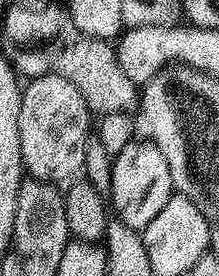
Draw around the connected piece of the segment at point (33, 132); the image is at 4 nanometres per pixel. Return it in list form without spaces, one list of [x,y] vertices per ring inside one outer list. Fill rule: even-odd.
[[[48,74],[48,76],[36,76],[26,81],[19,97],[17,130],[21,138],[23,166],[30,179],[45,180],[59,186],[78,177],[84,171],[86,146],[93,139],[93,114],[85,98],[81,98],[77,86],[73,86],[65,78],[57,78],[57,74]]]

